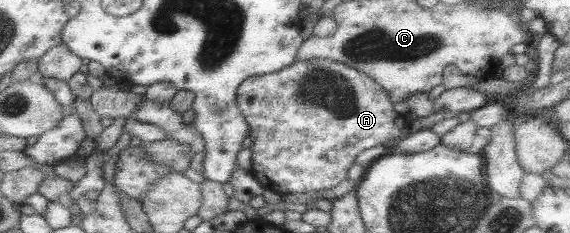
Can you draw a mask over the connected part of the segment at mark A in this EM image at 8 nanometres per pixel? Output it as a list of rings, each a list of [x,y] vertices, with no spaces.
[[[309,60],[294,62],[283,70],[244,79],[235,98],[237,109],[249,126],[251,139],[249,173],[261,187],[283,196],[287,193],[307,193],[313,197],[346,179],[346,172],[355,156],[363,150],[399,140],[407,121],[393,110],[387,92],[363,73],[335,61]]]

